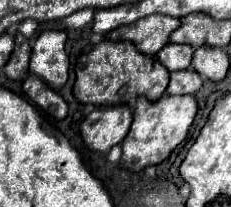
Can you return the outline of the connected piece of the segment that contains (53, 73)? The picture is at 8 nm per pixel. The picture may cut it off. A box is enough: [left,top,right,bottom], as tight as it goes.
[30,30,70,88]

